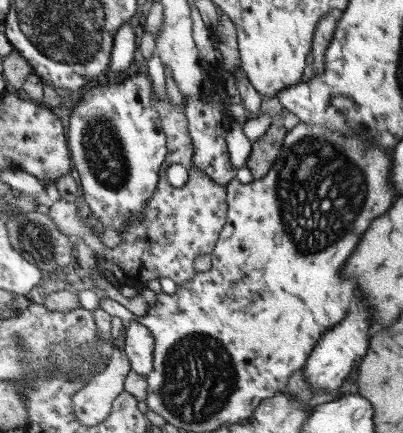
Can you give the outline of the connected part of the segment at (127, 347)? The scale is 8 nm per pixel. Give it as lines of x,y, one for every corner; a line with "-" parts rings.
130,320
125,327
124,353
129,369
136,375
146,377
152,371
153,338
146,327
135,320

